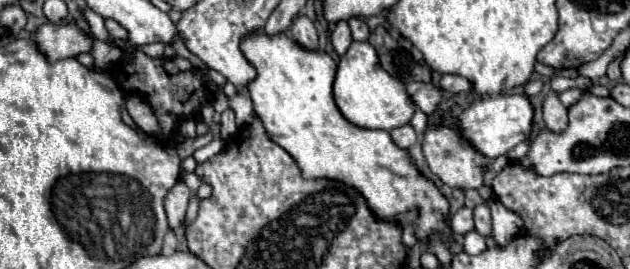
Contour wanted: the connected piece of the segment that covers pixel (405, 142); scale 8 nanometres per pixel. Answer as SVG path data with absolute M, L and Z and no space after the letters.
M410 124L400 126L400 128L394 128L394 130L390 132L390 136L392 136L392 140L394 140L400 148L410 148L410 146L418 140L418 136L416 136L416 132L414 132L414 128L412 128Z

